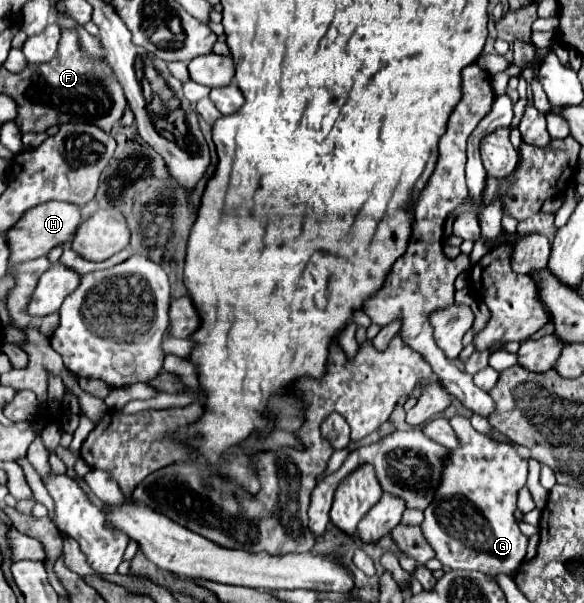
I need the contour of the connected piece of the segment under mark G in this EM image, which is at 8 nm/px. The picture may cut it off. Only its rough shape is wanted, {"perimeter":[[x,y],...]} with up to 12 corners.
{"perimeter":[[453,417],[421,529],[443,567],[511,577],[527,459]]}

